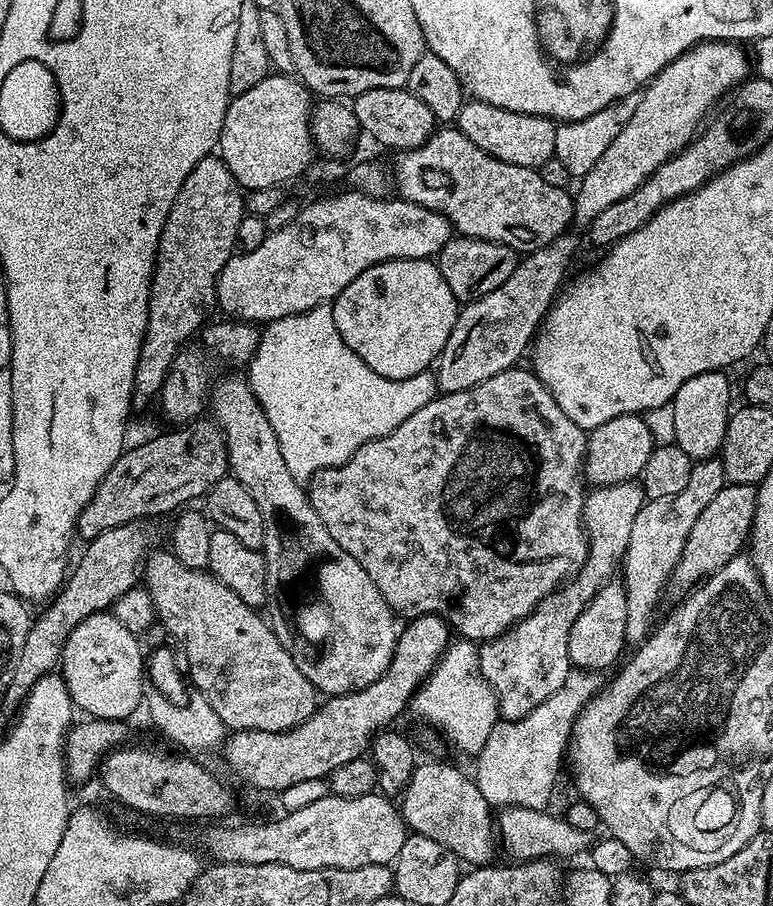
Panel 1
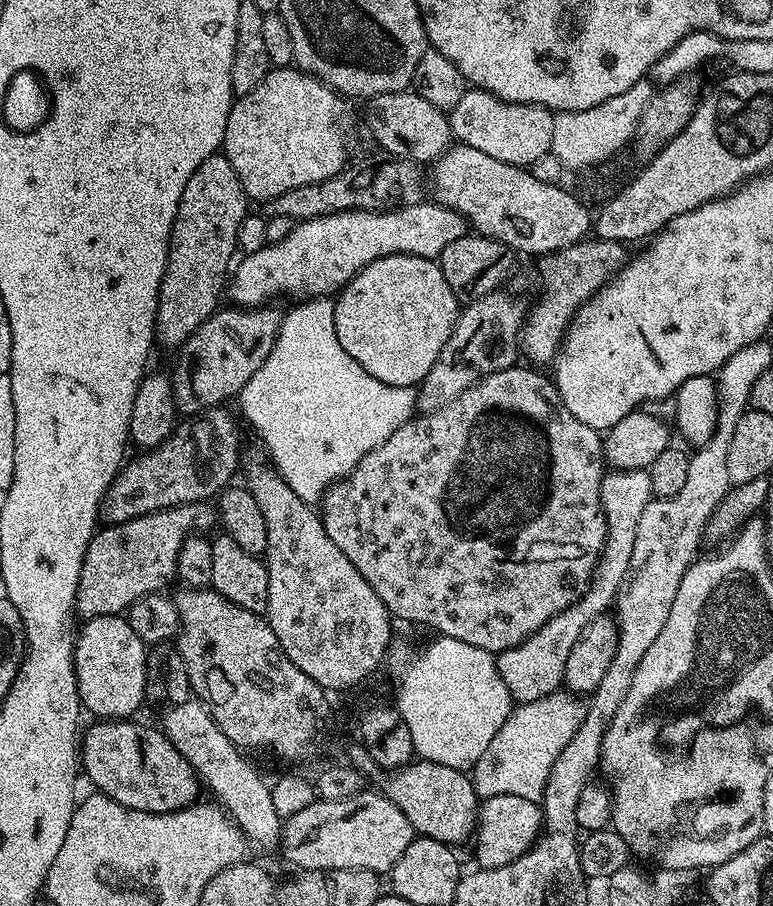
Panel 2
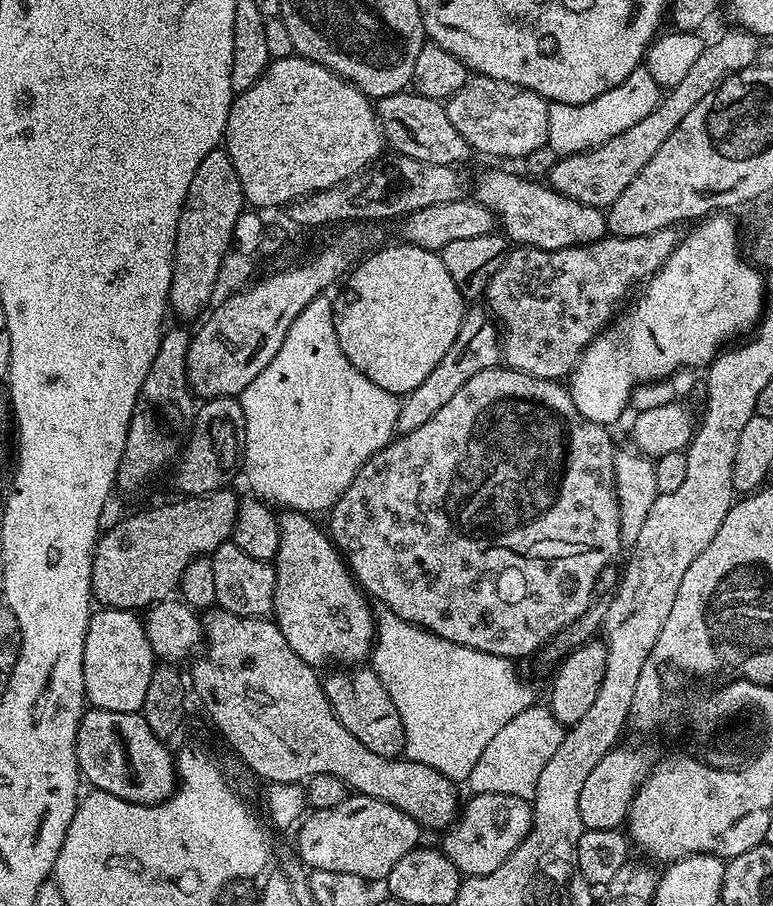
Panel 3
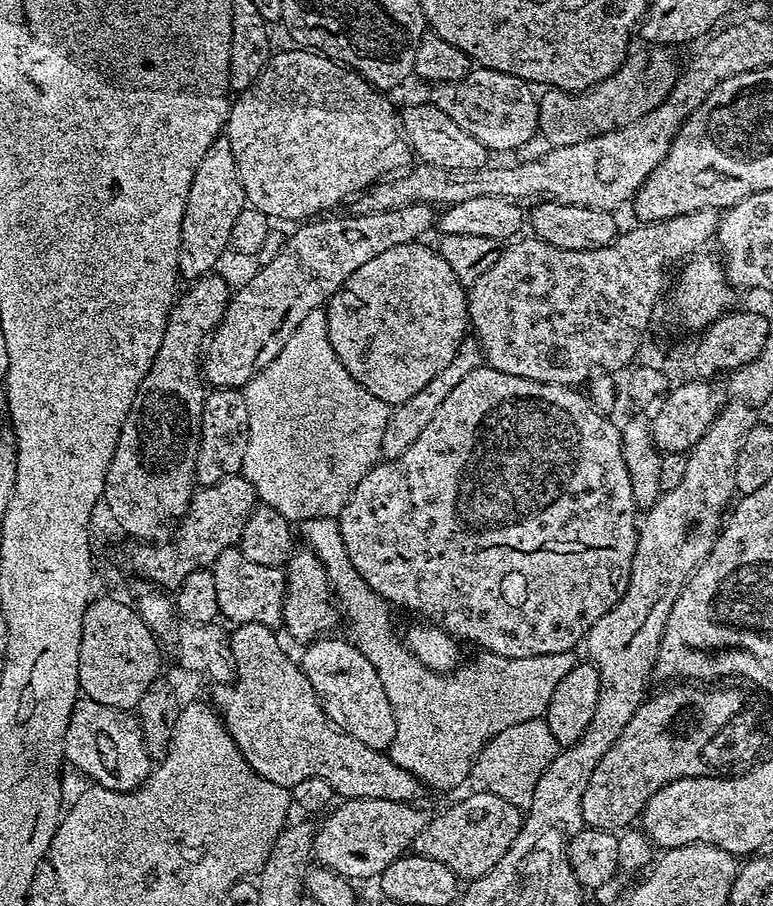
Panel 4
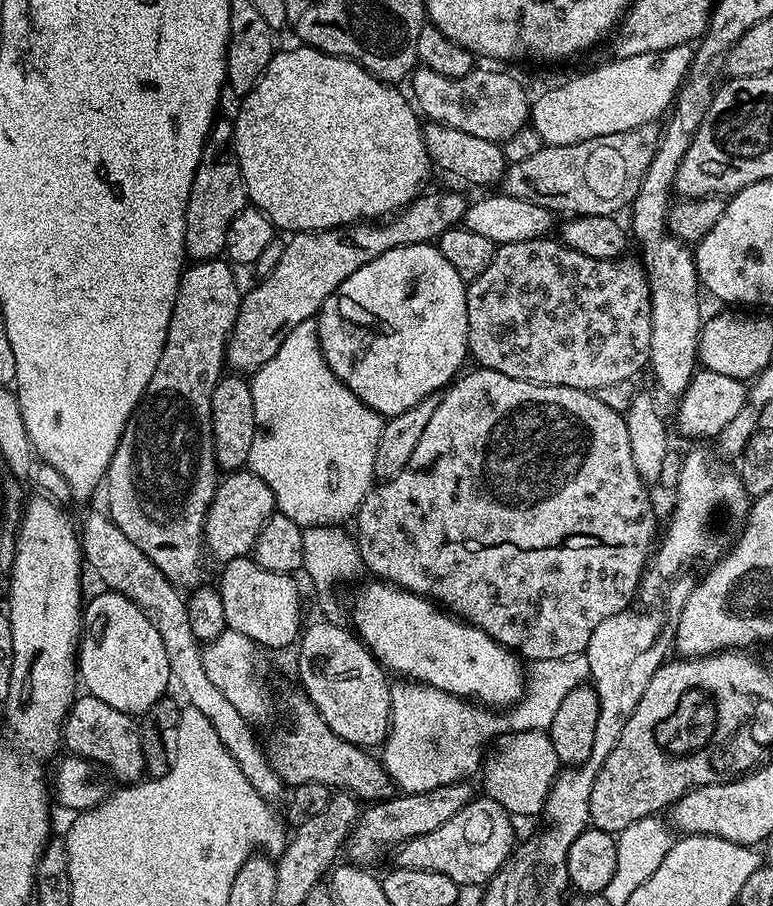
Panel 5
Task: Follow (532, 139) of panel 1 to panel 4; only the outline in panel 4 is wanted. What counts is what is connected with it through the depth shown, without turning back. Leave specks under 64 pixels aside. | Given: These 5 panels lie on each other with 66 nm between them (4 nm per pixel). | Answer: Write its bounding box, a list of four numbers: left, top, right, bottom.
[431,67,540,153]

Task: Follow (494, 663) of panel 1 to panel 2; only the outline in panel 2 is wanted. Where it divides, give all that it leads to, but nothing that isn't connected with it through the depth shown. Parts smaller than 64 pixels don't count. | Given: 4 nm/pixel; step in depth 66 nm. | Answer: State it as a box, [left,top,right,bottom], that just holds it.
[496,470,654,705]

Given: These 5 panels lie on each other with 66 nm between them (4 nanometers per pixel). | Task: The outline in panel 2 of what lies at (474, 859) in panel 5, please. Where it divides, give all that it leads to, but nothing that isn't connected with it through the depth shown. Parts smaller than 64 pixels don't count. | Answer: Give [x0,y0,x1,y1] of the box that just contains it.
[476,794,542,868]

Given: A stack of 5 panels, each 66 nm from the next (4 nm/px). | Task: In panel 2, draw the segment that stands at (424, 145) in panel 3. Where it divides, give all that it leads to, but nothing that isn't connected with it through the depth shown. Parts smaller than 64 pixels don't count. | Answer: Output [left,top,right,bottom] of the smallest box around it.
[367,90,453,162]

